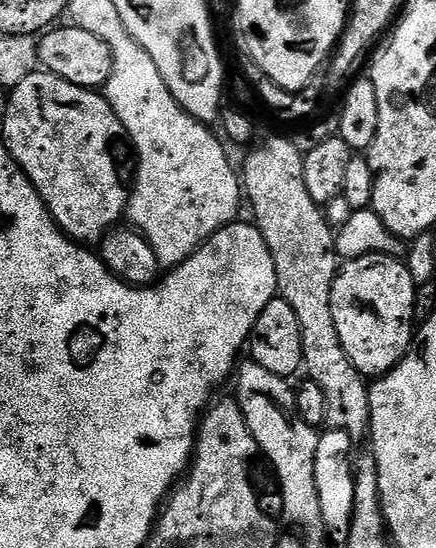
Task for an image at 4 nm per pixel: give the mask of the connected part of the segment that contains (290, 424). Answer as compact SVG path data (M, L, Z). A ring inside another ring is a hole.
M244 362L238 367L235 398L246 417L246 425L254 437L259 454L272 462L280 478L280 499L284 502L285 517L294 526L308 531L321 522L314 479L315 449L318 448L320 435L317 428L306 425L306 421L293 413L296 409L296 393L293 384L288 384L291 382L285 376L270 373L270 369L262 369L262 365L257 363Z

